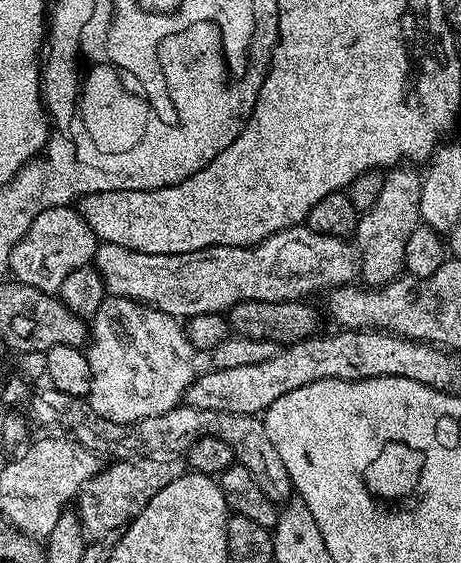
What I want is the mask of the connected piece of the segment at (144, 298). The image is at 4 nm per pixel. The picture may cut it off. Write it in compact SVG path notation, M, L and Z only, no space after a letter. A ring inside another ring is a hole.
M289 226L257 242L254 246L209 246L207 250L183 254L149 254L124 248L120 244L103 242L94 253L92 263L104 280L107 295L115 298L131 298L145 306L155 306L160 312L171 314L179 320L189 320L201 314L229 312L233 306L248 300L257 302L296 302L309 299L317 290L329 292L338 286L349 286L359 277L362 259L353 241L336 236L324 236L312 232L309 226Z

